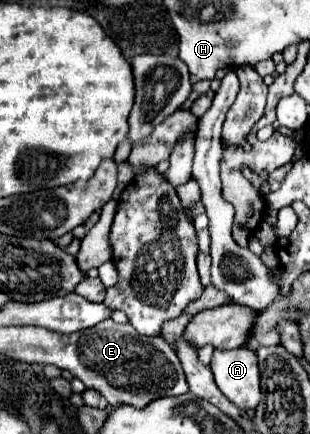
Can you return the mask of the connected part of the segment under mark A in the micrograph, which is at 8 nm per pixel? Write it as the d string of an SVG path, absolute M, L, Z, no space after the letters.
M214 350L210 368L222 394L238 408L256 408L260 402L260 372L254 350Z

